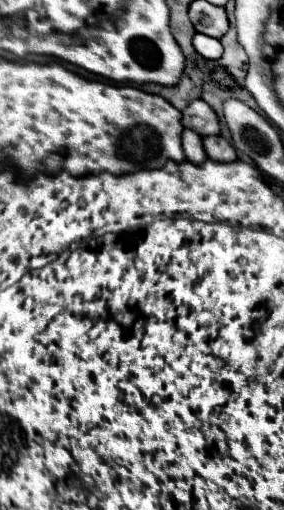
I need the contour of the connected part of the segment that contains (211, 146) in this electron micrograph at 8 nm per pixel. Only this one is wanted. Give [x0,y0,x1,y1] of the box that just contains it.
[203,137,237,163]

